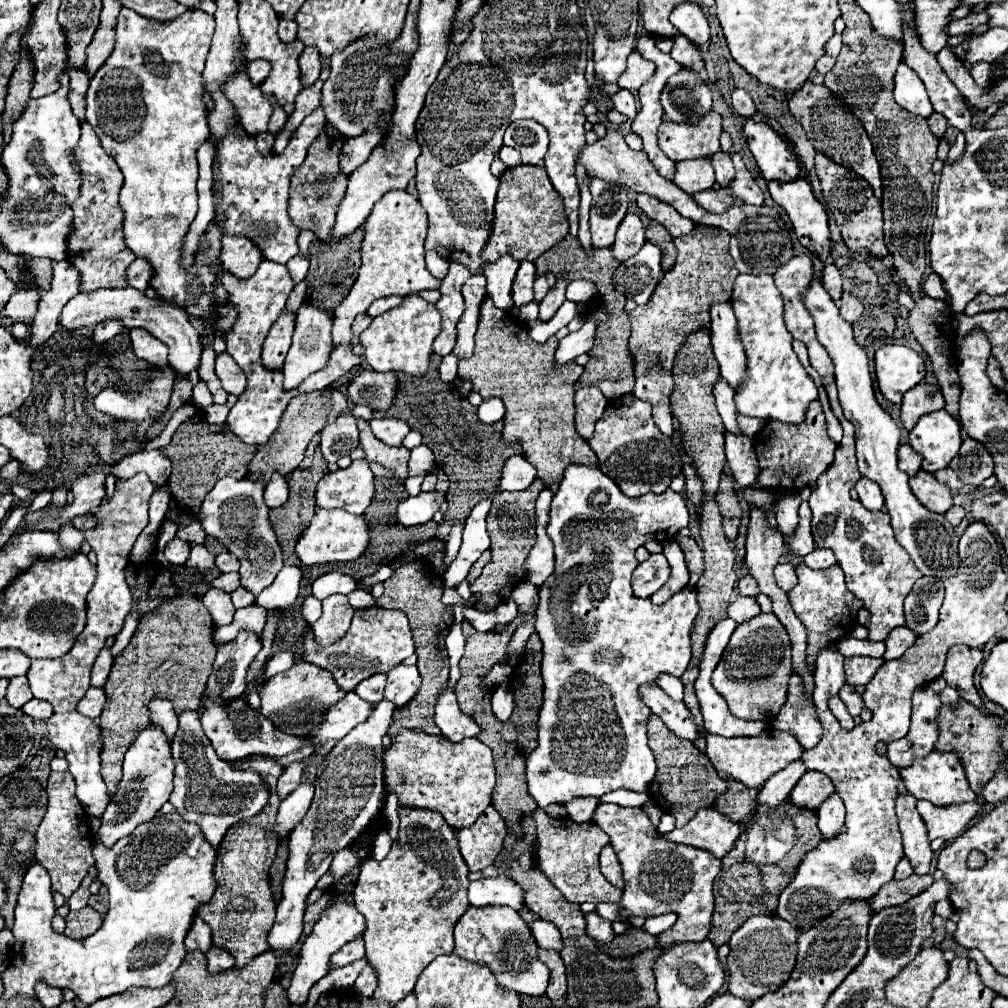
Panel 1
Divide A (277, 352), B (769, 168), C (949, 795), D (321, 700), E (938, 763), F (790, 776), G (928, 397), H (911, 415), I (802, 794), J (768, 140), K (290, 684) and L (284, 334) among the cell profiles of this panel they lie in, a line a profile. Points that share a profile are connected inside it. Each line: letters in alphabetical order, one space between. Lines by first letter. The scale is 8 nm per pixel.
A L
B J
C E
D K
F
G H
I

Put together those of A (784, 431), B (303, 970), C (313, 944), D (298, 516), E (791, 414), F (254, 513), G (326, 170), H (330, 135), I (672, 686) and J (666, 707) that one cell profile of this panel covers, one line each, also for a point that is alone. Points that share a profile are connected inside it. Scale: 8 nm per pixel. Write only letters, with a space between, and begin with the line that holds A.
A
B C
D
E
F
G H
I
J

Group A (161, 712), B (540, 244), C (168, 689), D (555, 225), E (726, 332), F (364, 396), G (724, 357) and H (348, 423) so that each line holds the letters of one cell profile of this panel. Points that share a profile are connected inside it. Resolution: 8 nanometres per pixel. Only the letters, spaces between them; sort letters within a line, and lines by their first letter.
A
B D
C
E G
F
H

